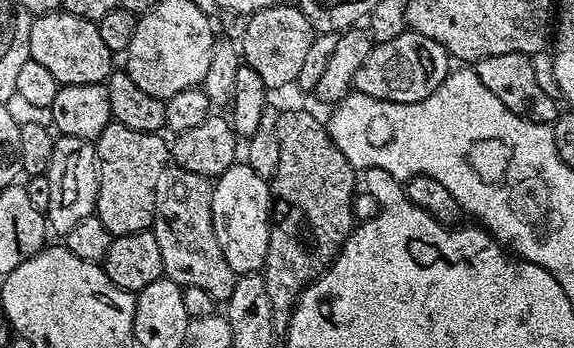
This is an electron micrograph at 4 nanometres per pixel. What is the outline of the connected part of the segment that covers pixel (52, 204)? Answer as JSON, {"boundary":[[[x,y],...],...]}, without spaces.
{"boundary":[[[59,135],[54,138],[54,143],[46,172],[52,198],[49,199],[45,218],[59,235],[65,235],[73,227],[77,227],[81,219],[90,217],[95,212],[95,200],[99,194],[99,166],[92,142]]]}

